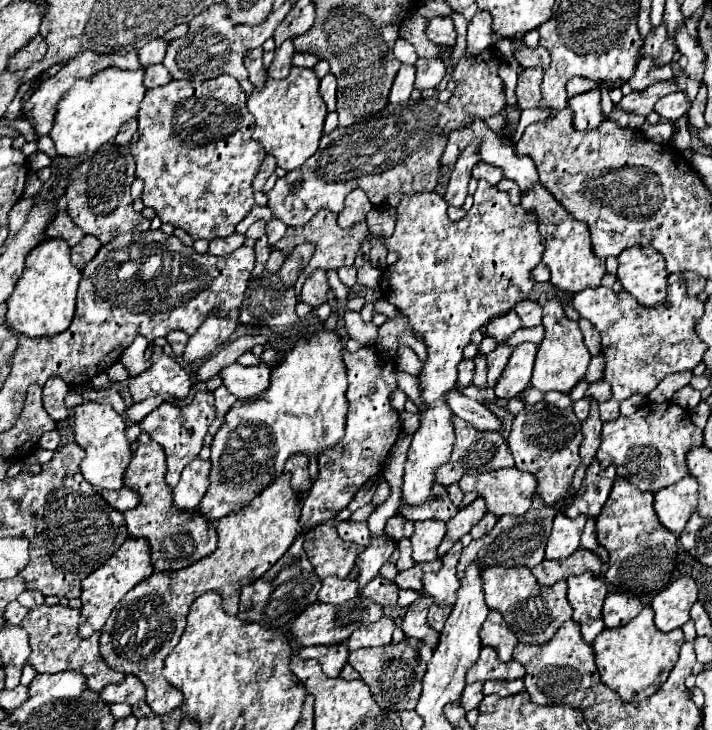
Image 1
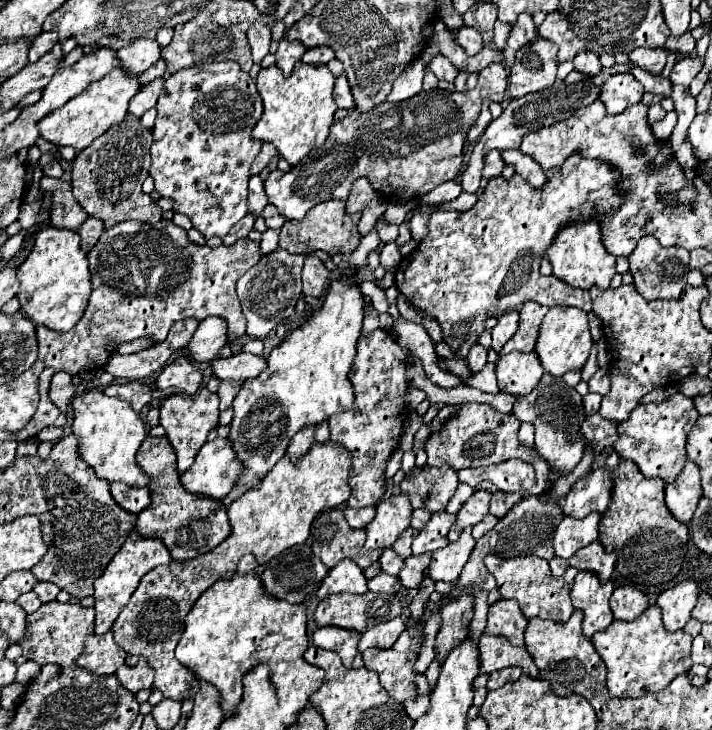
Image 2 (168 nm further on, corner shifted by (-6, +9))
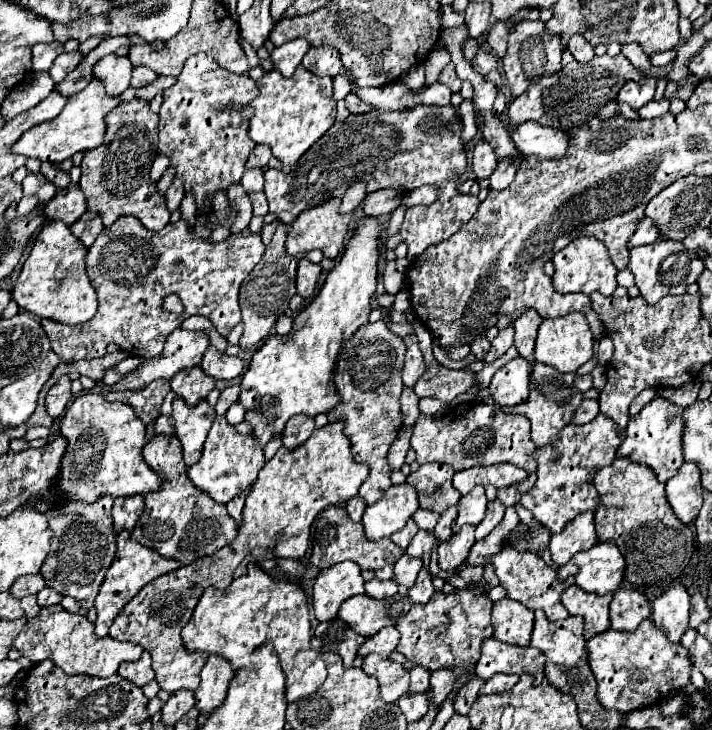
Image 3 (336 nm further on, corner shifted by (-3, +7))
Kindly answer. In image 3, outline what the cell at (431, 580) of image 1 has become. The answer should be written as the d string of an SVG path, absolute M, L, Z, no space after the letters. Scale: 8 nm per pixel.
M464 525L460 529L460 533L452 535L448 541L442 541L438 545L438 567L442 571L452 571L452 569L458 569L468 553L470 553L470 547L474 545L474 525Z

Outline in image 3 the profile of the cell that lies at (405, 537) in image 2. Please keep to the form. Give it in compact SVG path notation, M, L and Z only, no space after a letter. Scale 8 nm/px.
M408 521L400 531L392 533L390 539L392 539L392 543L396 543L400 549L406 549L408 543L412 541L412 537L414 537L416 533L418 533L418 527L414 525L414 521Z

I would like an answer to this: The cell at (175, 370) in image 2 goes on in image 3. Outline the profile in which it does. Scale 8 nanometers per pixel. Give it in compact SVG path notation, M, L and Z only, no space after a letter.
M192 367L188 371L184 369L176 373L170 379L170 387L188 405L196 405L200 399L206 399L206 395L214 389L214 379L208 377L200 367Z

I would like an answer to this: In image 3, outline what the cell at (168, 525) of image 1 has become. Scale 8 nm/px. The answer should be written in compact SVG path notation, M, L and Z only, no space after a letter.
M156 435L144 445L142 457L146 465L160 475L162 485L146 495L146 509L132 529L132 539L158 551L162 557L180 561L182 565L212 555L234 541L238 523L228 515L226 505L212 501L188 481L180 441L174 435Z

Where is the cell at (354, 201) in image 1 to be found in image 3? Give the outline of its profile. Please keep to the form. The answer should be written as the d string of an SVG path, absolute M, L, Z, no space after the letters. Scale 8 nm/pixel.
M358 181L358 183L350 185L344 199L342 199L340 213L352 213L362 203L364 197L366 197L366 183L364 181Z

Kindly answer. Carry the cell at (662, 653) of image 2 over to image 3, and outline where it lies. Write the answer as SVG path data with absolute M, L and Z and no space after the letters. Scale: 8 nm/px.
M644 619L632 633L608 629L586 641L586 649L590 669L598 681L598 701L606 709L634 711L640 709L640 705L650 705L690 683L692 663L688 649L668 641L652 619Z

